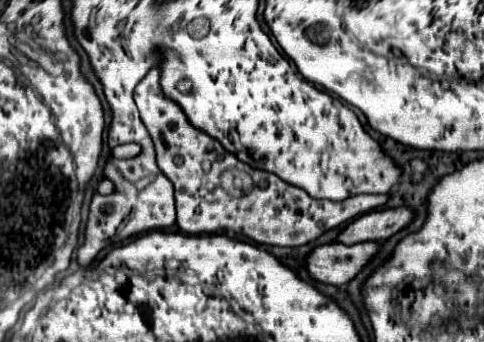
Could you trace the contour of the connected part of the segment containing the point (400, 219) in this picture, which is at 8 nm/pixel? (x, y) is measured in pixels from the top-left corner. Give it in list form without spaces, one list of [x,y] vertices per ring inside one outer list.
[[[409,206],[373,210],[371,214],[363,214],[361,218],[349,222],[349,226],[339,234],[339,242],[359,244],[367,240],[387,240],[409,226],[413,218],[415,212]]]

